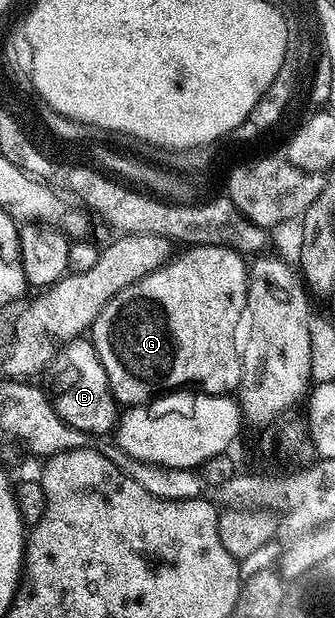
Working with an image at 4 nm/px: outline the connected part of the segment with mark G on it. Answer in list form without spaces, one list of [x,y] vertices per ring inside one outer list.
[[[208,243],[190,245],[179,251],[182,252],[178,256],[175,254],[173,258],[157,267],[155,271],[140,277],[140,281],[128,285],[123,291],[116,293],[116,297],[109,299],[104,305],[104,309],[100,309],[93,327],[88,332],[96,353],[100,357],[100,365],[104,365],[104,373],[108,373],[110,391],[123,408],[141,407],[163,393],[169,393],[175,389],[186,389],[191,385],[200,385],[201,390],[208,395],[230,395],[237,392],[240,385],[240,365],[242,362],[238,356],[234,334],[236,333],[236,321],[240,321],[240,313],[244,309],[244,301],[246,300],[247,260],[237,251],[232,250],[231,247],[221,247]]]

